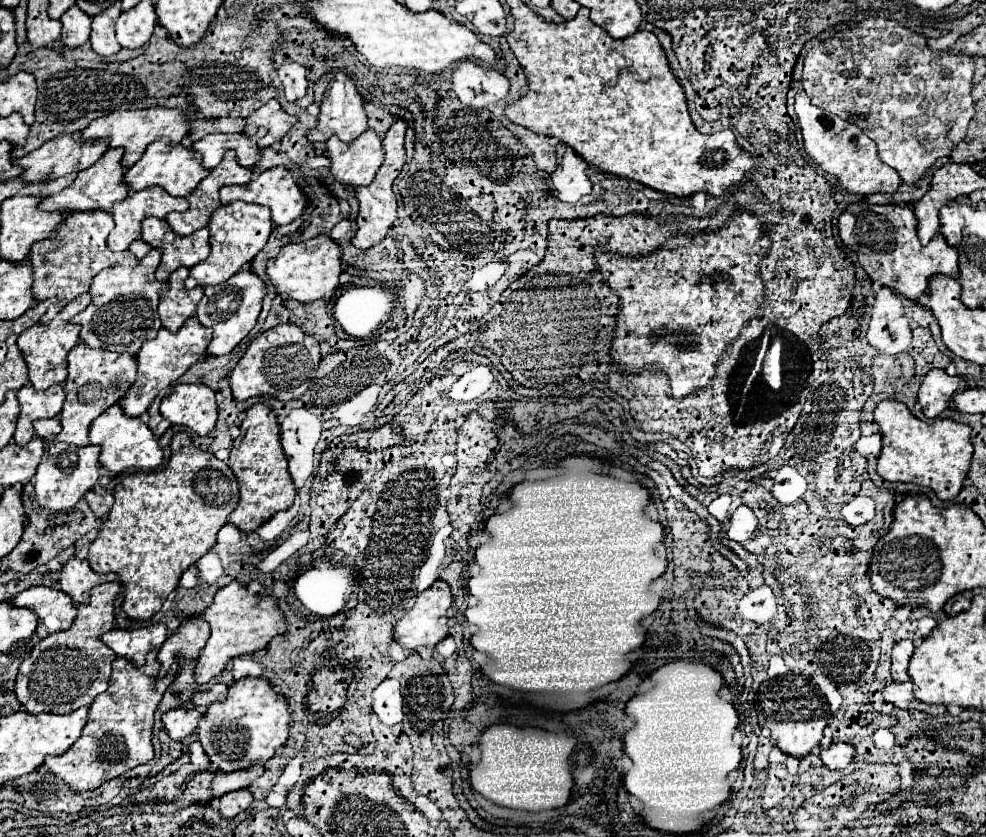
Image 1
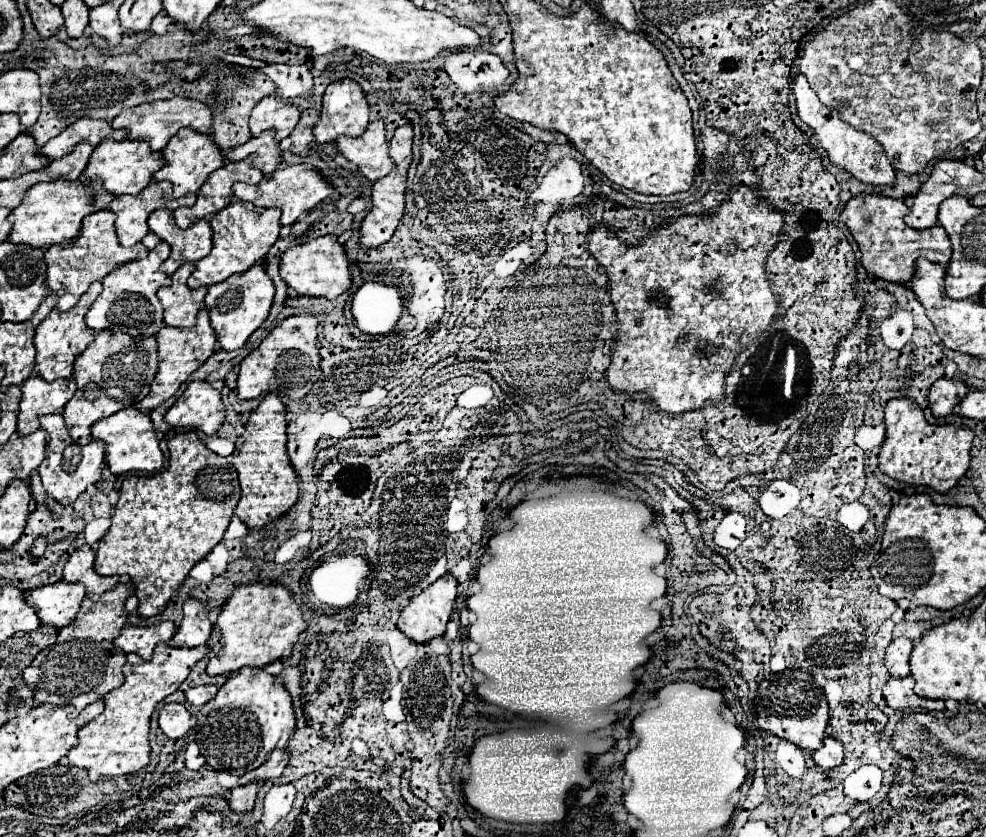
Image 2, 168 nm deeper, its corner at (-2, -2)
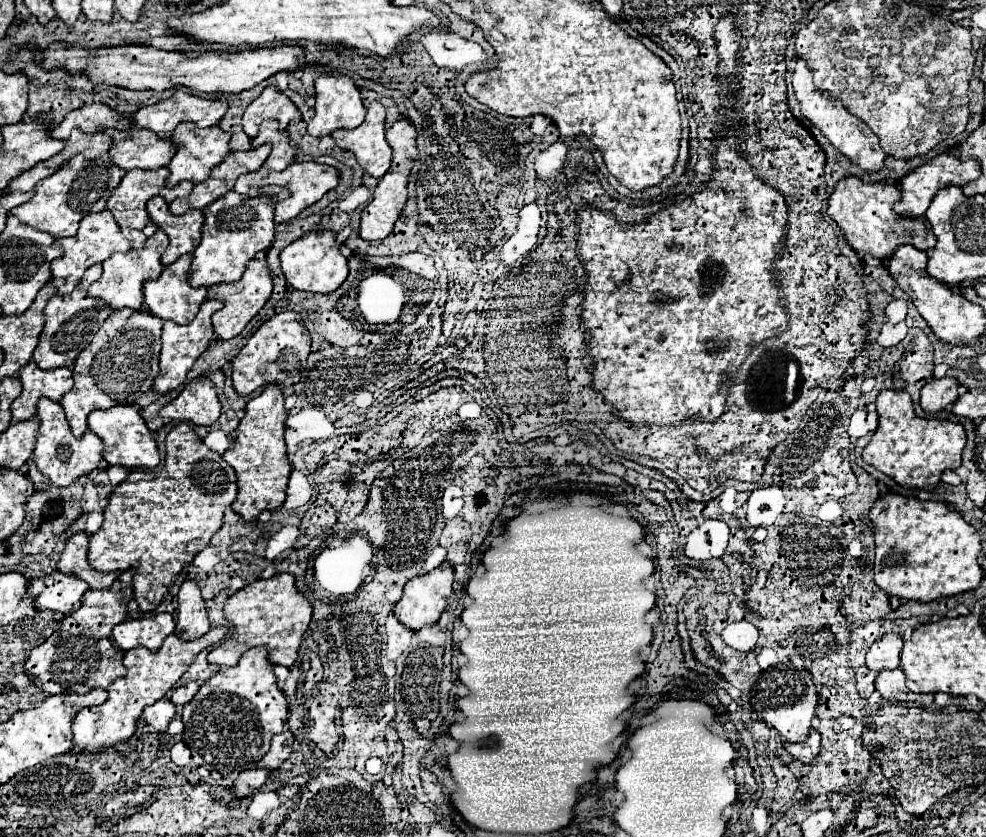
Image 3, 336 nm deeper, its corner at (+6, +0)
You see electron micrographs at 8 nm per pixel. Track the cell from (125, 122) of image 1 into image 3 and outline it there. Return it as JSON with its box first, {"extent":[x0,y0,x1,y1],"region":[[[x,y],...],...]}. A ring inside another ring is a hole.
{"extent":[132,90,226,138],"region":[[[178,90],[174,96],[154,104],[142,106],[134,112],[132,122],[138,130],[148,128],[162,138],[168,138],[180,122],[194,122],[202,128],[214,126],[226,114],[226,100],[206,100]]]}

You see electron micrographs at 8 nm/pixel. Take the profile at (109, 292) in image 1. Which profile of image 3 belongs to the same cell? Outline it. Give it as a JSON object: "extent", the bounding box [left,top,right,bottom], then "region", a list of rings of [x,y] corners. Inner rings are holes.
{"extent":[88,230,168,312],"region":[[[158,230],[154,236],[150,236],[150,240],[146,242],[144,248],[128,252],[128,254],[112,254],[102,266],[104,266],[104,274],[98,282],[90,284],[88,294],[102,300],[112,312],[118,312],[122,308],[132,308],[132,310],[144,310],[144,282],[148,280],[156,280],[160,276],[160,272],[164,270],[160,256],[168,246],[168,238],[162,230]]]}

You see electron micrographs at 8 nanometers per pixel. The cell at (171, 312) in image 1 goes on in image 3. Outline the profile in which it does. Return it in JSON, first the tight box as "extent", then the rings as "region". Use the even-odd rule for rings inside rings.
{"extent":[144,254,206,324],"region":[[[190,254],[182,256],[174,264],[166,266],[158,280],[148,280],[144,284],[144,304],[150,310],[150,314],[154,314],[162,320],[172,320],[176,324],[186,324],[186,322],[194,320],[194,316],[198,314],[200,304],[206,300],[206,288],[192,288],[188,284],[190,262],[192,262]]]}

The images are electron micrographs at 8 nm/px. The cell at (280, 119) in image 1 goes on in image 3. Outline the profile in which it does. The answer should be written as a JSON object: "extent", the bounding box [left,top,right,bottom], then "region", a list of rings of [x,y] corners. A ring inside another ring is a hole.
{"extent":[242,86,298,138],"region":[[[266,86],[264,92],[246,108],[242,126],[244,126],[244,132],[250,138],[254,138],[258,134],[258,126],[262,120],[266,118],[278,120],[280,130],[286,130],[288,122],[296,116],[298,116],[298,108],[292,104],[292,100],[286,94],[278,92],[274,86]]]}

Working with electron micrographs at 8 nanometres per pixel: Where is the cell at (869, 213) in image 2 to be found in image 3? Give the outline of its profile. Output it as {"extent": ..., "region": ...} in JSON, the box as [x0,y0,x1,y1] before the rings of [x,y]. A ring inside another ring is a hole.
{"extent":[828,176,936,262],"region":[[[846,176],[836,184],[828,200],[830,204],[828,214],[840,226],[852,250],[860,256],[870,254],[872,258],[886,262],[886,258],[902,244],[910,244],[920,250],[932,250],[936,238],[934,238],[934,232],[930,230],[930,224],[926,222],[924,216],[920,218],[898,216],[892,210],[898,198],[900,198],[900,188],[896,184],[884,184],[884,182],[866,184],[856,176]]]}

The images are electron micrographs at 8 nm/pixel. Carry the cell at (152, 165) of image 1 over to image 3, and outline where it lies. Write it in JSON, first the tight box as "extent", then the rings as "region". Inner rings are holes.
{"extent":[166,122,230,186],"region":[[[182,122],[174,128],[170,140],[174,142],[176,146],[176,154],[172,158],[172,162],[168,164],[168,170],[170,170],[170,176],[166,180],[166,186],[176,186],[178,182],[182,180],[190,180],[194,184],[206,180],[210,176],[210,170],[220,164],[228,154],[230,154],[230,148],[228,148],[228,140],[230,140],[230,134],[220,130],[218,126],[210,126],[210,128],[198,128],[196,124],[192,122]]]}

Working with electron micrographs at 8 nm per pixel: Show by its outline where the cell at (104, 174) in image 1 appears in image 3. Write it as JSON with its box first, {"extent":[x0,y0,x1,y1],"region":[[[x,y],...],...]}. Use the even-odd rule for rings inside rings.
{"extent":[104,130,176,172],"region":[[[106,130],[104,134],[108,134],[114,142],[114,146],[108,150],[112,162],[126,172],[134,168],[158,170],[162,166],[168,166],[170,158],[176,152],[174,144],[168,138],[158,138],[150,130]]]}

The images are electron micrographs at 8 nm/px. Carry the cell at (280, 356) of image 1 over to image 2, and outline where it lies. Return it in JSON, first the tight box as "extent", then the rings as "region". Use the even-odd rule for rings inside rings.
{"extent":[238,314,320,400],"region":[[[300,314],[282,320],[280,326],[276,326],[268,338],[264,338],[260,346],[242,360],[238,372],[238,398],[250,400],[268,392],[290,392],[292,400],[304,398],[308,394],[308,374],[312,382],[314,372],[320,368],[318,350],[318,316]]]}

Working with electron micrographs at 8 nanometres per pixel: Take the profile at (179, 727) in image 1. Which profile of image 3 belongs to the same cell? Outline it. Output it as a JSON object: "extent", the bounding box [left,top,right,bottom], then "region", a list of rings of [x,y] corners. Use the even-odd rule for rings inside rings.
{"extent":[142,698,174,734],"region":[[[162,698],[154,702],[152,706],[146,706],[142,716],[146,716],[146,724],[150,724],[156,732],[162,734],[166,732],[170,720],[174,718],[174,704],[168,698]]]}

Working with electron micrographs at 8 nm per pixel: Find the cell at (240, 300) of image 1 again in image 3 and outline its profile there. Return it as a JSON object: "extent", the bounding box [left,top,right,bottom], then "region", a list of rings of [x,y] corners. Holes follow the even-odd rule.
{"extent":[208,260,272,340],"region":[[[250,260],[248,266],[246,266],[244,276],[238,282],[234,282],[234,284],[210,286],[208,288],[208,298],[224,302],[224,308],[218,310],[212,316],[214,334],[220,340],[230,340],[230,338],[238,336],[244,330],[244,326],[258,314],[258,310],[268,302],[270,294],[272,294],[272,278],[270,278],[270,272],[268,272],[268,266],[266,266],[264,260]]]}

